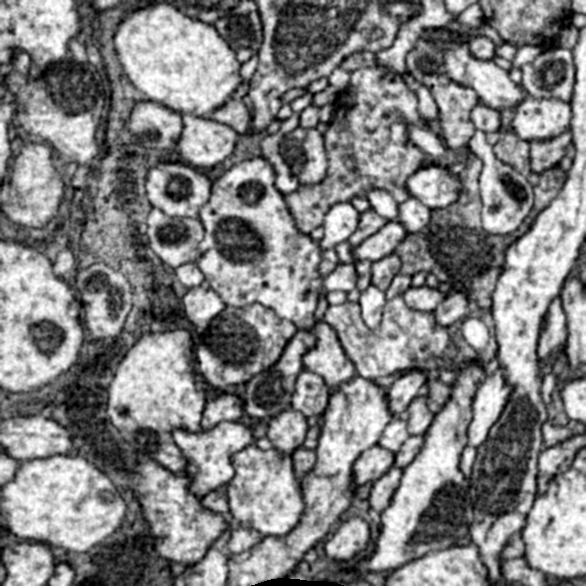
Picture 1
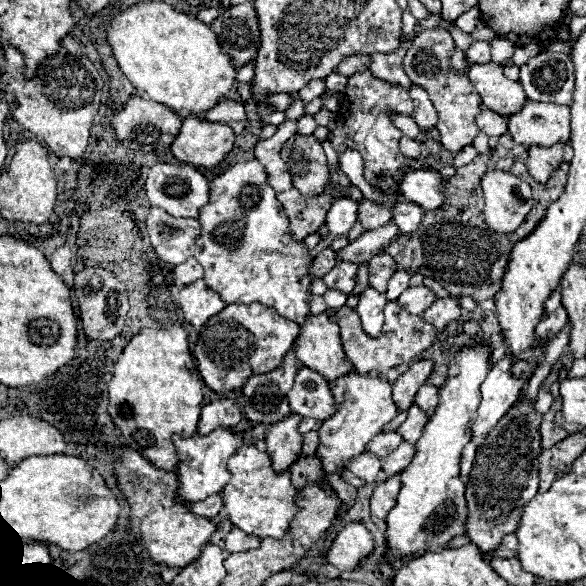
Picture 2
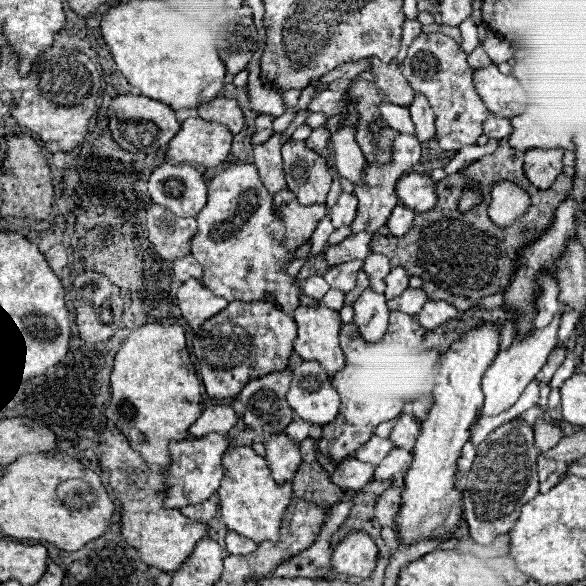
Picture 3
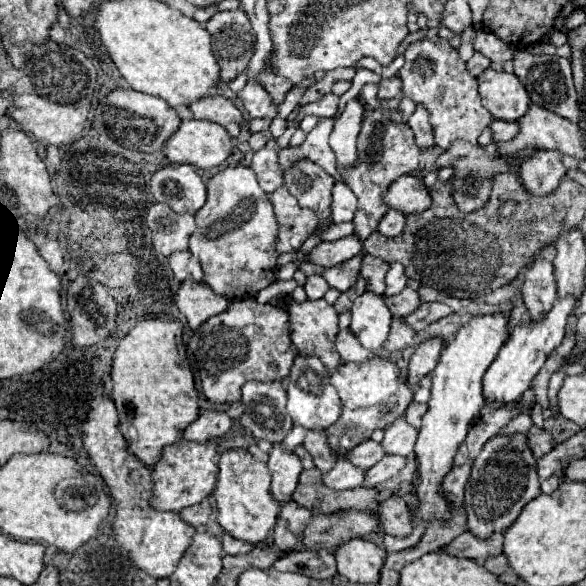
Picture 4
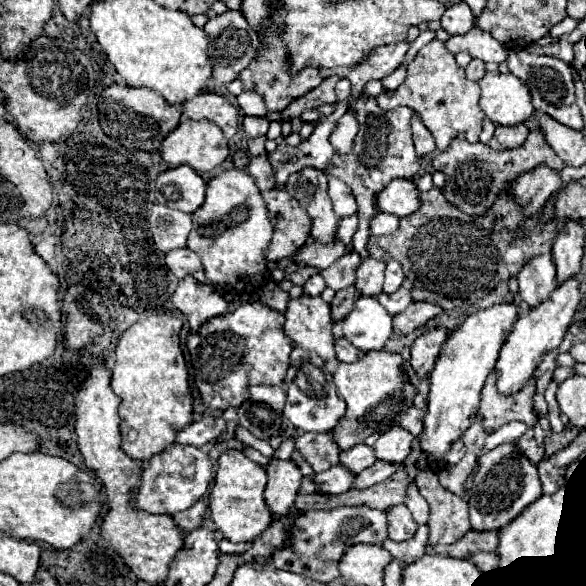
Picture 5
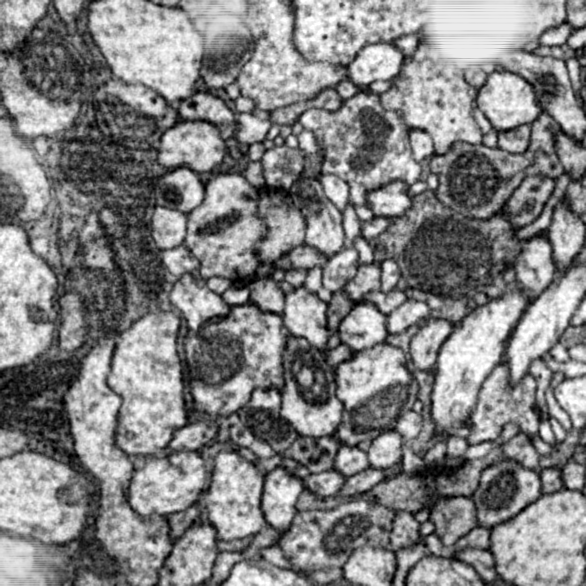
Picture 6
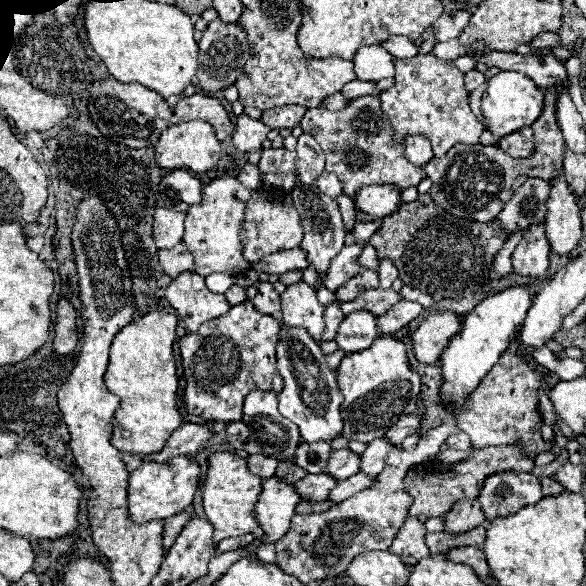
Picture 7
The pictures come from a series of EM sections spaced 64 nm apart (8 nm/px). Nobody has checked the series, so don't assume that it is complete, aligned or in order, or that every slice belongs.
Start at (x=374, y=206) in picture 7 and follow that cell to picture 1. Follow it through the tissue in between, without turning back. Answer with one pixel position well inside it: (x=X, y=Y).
(x=438, y=189)

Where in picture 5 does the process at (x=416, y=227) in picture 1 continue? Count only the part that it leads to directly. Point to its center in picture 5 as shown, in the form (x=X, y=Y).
(x=383, y=224)

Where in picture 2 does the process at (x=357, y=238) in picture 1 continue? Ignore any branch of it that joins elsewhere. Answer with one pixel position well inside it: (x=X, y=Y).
(x=372, y=217)

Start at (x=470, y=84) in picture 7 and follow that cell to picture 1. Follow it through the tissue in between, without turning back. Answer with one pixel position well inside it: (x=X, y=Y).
(x=482, y=48)

